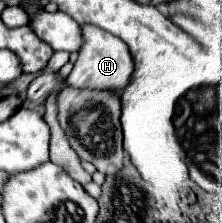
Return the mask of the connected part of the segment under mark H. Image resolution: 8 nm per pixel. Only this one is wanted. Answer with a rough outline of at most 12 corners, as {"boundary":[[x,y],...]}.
{"boundary":[[81,26],[67,82],[123,94],[135,64],[127,44]]}

